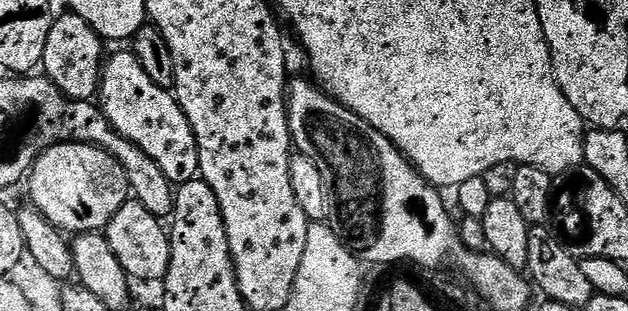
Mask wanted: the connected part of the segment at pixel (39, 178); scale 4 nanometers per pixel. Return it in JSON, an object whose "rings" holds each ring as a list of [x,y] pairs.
{"rings":[[[65,142],[45,148],[41,151],[40,157],[34,161],[30,179],[32,179],[32,190],[37,200],[35,203],[51,223],[65,233],[79,234],[84,231],[107,229],[110,218],[114,218],[114,214],[118,214],[120,207],[130,198],[128,174],[120,164],[119,158],[99,143],[76,143]]]}

